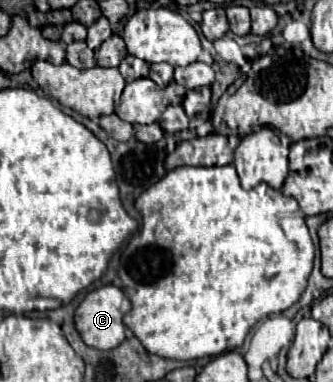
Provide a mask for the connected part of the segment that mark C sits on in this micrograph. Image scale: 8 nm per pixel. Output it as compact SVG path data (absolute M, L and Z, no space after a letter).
M103 285L85 295L81 305L75 309L75 327L81 335L81 339L95 349L113 349L125 339L125 325L123 315L129 313L129 299L123 295L123 291L115 285Z

